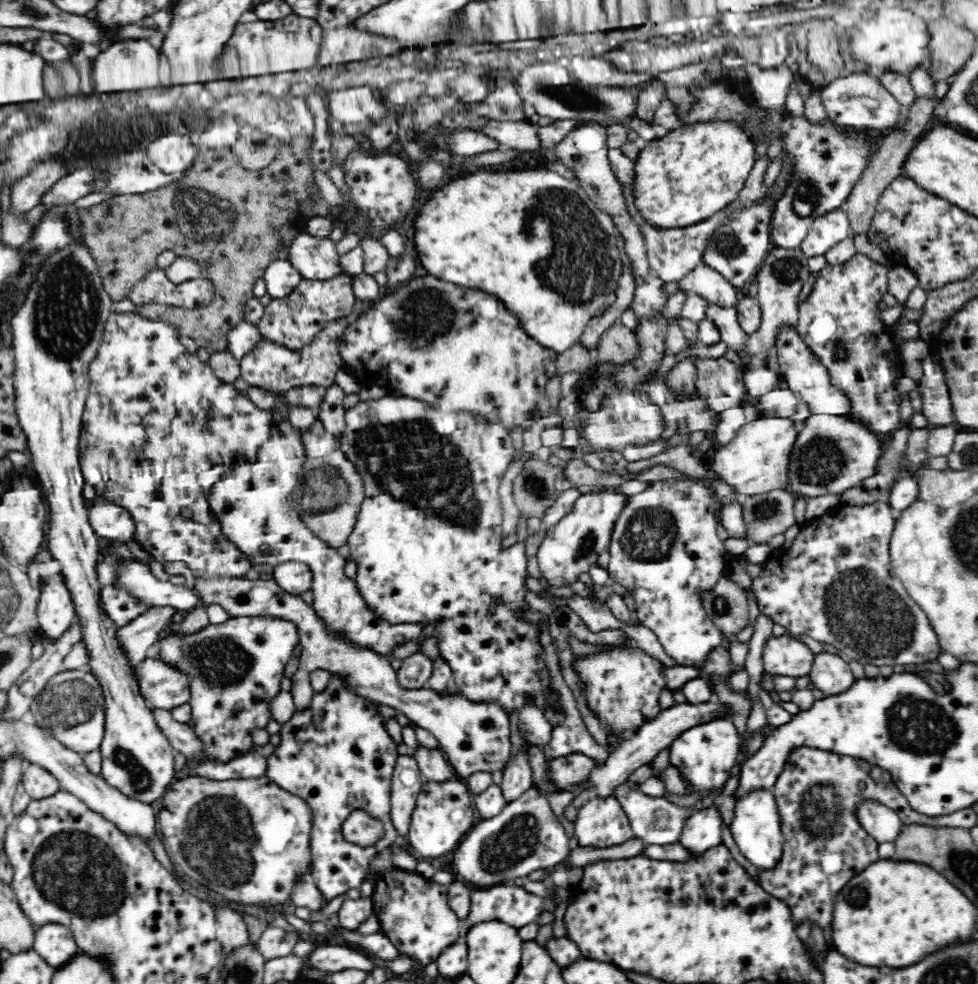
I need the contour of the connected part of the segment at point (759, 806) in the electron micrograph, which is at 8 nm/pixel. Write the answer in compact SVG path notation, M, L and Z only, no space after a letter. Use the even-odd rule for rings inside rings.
M754 788L744 796L735 798L729 829L740 853L759 870L772 870L780 862L783 852L784 835L781 818L773 788Z

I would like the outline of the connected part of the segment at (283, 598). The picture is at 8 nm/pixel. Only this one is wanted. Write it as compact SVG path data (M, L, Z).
M218 575L215 577L194 577L191 589L201 604L208 606L218 604L230 617L271 616L289 620L296 625L302 652L300 668L292 676L293 703L297 712L304 712L313 698L313 688L309 674L313 670L325 670L331 676L339 676L343 687L362 700L378 704L386 704L404 712L412 723L432 733L438 740L439 749L449 763L452 771L461 780L468 779L476 772L492 774L504 770L511 760L512 744L510 718L508 711L500 707L496 701L474 702L468 699L460 689L451 693L440 693L434 689L422 687L406 690L399 686L396 673L389 658L370 648L352 643L352 640L338 631L328 629L324 619L316 614L316 609L308 605L299 596L288 594L273 579L250 579L244 576Z

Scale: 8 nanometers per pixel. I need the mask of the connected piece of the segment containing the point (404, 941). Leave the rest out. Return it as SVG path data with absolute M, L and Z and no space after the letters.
M390 846L380 850L370 859L363 882L372 883L371 903L382 926L381 932L400 952L417 956L423 962L422 966L426 966L438 958L443 948L459 940L461 920L448 903L450 889L447 884L424 877L416 870L399 868L394 865L392 858L393 850Z

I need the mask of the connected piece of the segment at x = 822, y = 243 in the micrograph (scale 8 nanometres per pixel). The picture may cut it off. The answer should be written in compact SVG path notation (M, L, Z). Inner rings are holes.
M838 207L824 213L812 221L807 236L800 244L799 249L808 258L822 256L846 238L850 237L848 213Z

